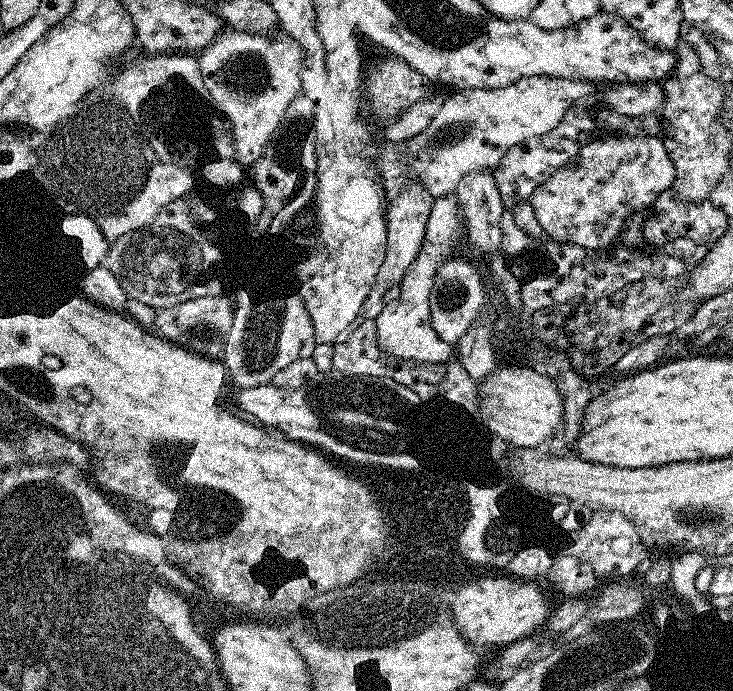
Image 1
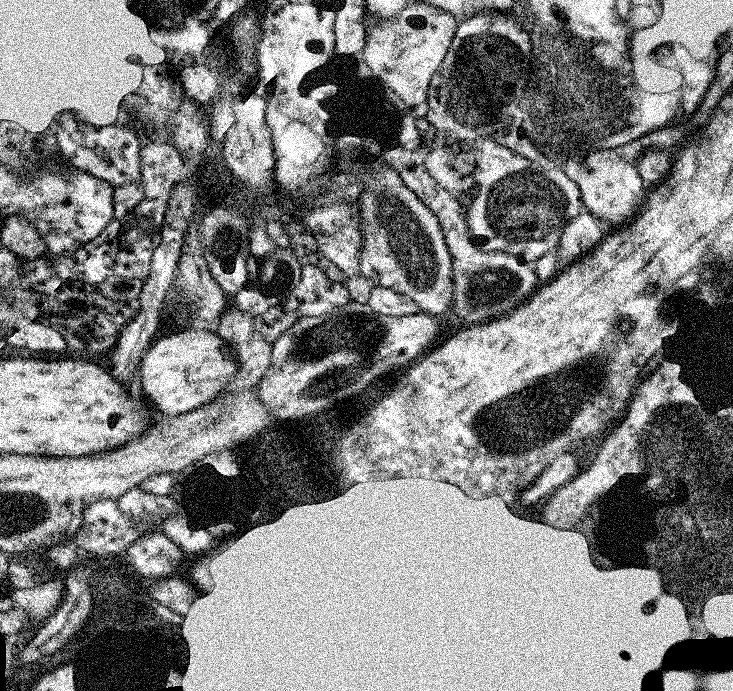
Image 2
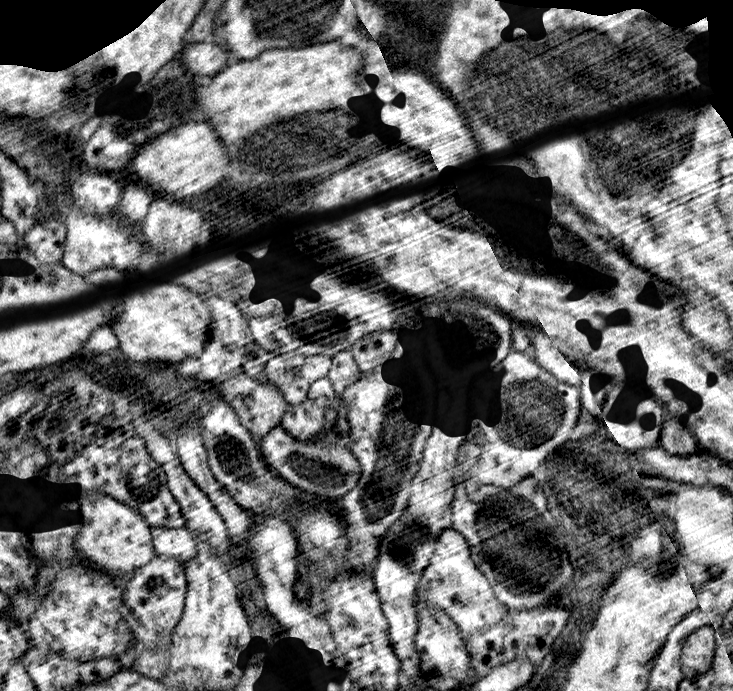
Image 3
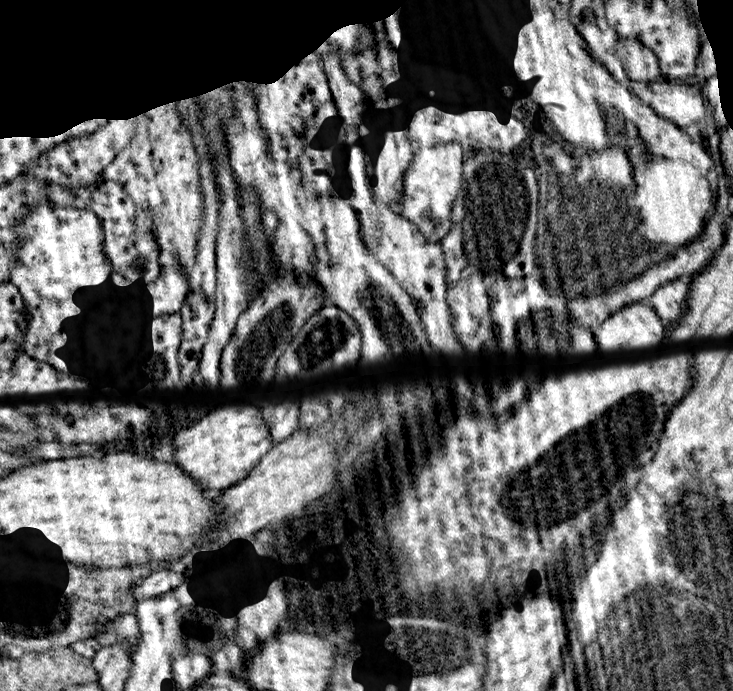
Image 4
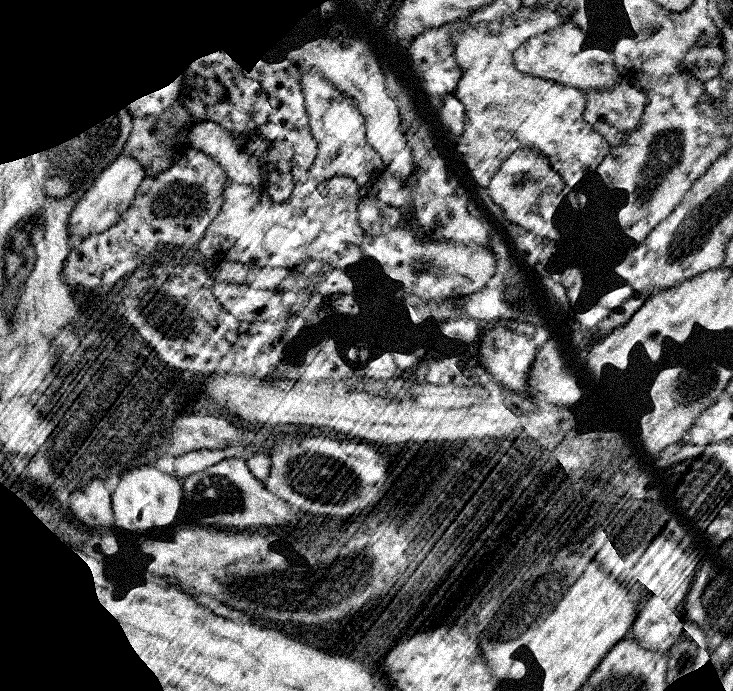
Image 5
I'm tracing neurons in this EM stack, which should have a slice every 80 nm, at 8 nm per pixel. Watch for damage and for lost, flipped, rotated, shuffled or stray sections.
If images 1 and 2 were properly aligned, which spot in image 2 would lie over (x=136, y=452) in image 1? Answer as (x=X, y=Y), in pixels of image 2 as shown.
(x=584, y=391)

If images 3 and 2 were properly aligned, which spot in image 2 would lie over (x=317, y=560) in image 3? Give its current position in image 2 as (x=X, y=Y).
(x=283, y=116)

